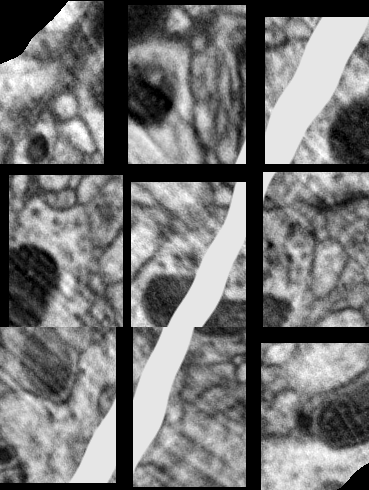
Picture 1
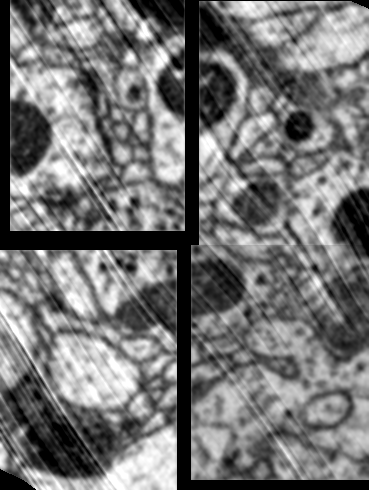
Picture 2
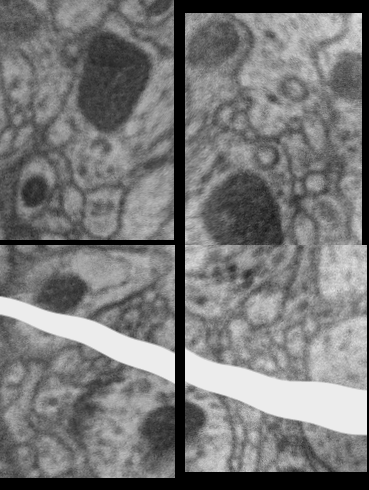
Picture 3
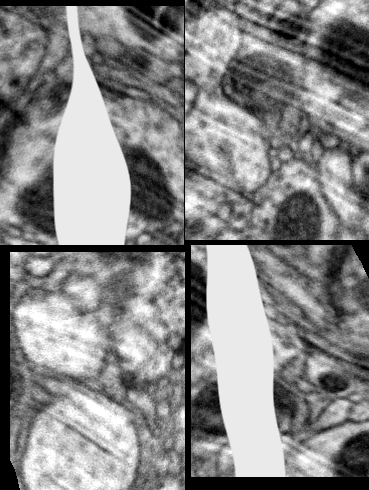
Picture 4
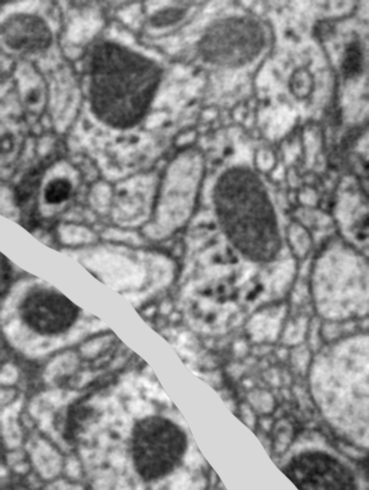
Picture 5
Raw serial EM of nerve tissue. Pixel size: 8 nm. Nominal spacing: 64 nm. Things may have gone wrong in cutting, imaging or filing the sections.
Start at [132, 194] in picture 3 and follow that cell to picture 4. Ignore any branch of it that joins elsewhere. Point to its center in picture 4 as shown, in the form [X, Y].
[331, 172]

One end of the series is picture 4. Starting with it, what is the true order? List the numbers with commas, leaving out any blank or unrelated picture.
4, 2, 1, 5, 3

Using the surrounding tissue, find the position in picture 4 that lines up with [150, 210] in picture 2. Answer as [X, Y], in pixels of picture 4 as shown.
[19, 37]

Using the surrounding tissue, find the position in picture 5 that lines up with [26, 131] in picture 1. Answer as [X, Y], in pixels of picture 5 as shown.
[34, 191]

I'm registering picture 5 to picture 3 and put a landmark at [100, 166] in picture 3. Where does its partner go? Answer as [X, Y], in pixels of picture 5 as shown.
[131, 157]

